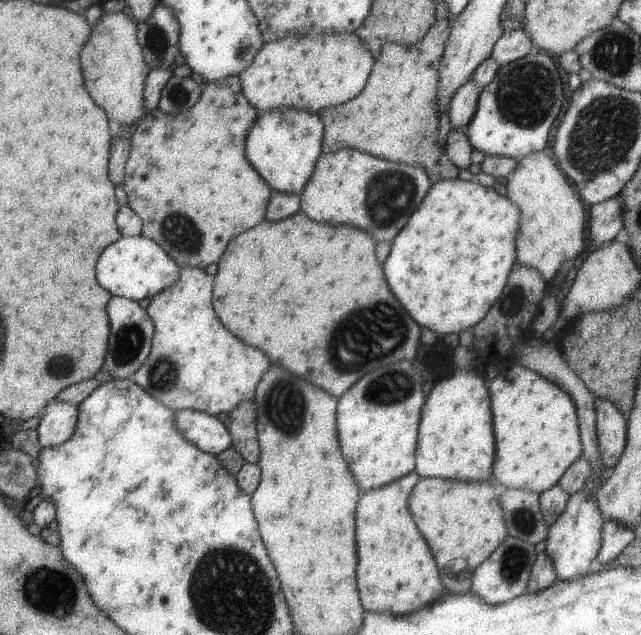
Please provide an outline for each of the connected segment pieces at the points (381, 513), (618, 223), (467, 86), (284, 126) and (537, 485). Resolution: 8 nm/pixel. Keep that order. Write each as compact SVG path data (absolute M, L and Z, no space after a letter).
M413 470L359 496L355 508L357 590L365 610L407 614L435 602L445 591L432 552L408 509L409 491L420 476Z
M616 196L590 206L587 228L592 244L607 243L615 238L622 228L622 208Z
M471 77L455 89L448 103L448 116L452 128L461 128L462 130L467 128L467 124L476 111L481 89Z
M269 109L258 112L247 129L244 151L248 163L271 190L299 194L320 155L323 123L317 114L303 109Z
M509 363L488 382L489 405L491 407L495 454L490 479L503 484L506 489L523 489L540 495L551 488L567 467L579 458L582 452L576 408L571 397L547 377L519 364Z

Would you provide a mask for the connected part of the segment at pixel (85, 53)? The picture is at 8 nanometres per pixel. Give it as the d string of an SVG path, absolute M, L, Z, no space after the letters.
M104 13L101 20L91 26L90 37L79 56L85 90L91 100L105 111L110 125L119 124L128 128L144 116L142 90L150 68L136 39L137 22L122 13Z

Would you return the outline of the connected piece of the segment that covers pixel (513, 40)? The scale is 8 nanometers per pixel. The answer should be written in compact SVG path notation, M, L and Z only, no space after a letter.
M521 29L503 31L492 46L490 57L499 65L506 65L529 54L532 48L527 33L524 34Z

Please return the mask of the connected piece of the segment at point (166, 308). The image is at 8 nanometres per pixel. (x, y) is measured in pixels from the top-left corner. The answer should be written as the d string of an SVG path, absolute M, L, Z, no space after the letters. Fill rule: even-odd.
M180 267L176 281L156 292L144 309L153 323L155 336L150 340L146 359L130 378L137 386L172 411L191 409L213 416L228 413L238 402L252 400L257 378L263 374L263 370L267 370L269 360L263 352L243 344L221 326L211 308L211 276L207 276L203 269ZM159 336L165 342L171 340L171 356L167 356Z

